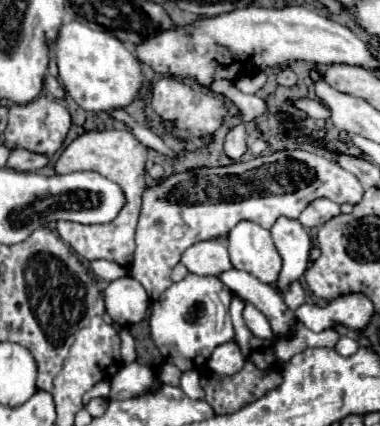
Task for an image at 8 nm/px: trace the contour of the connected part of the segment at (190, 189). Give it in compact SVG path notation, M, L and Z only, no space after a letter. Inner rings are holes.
M282 150L224 168L196 168L174 174L146 188L142 196L132 266L154 266L154 274L162 274L162 282L172 284L170 272L186 248L200 240L226 236L242 220L272 228L280 216L298 218L300 212L318 198L328 198L336 204L350 202L354 206L362 196L364 188L354 174L332 160L304 150L292 150L290 154Z

